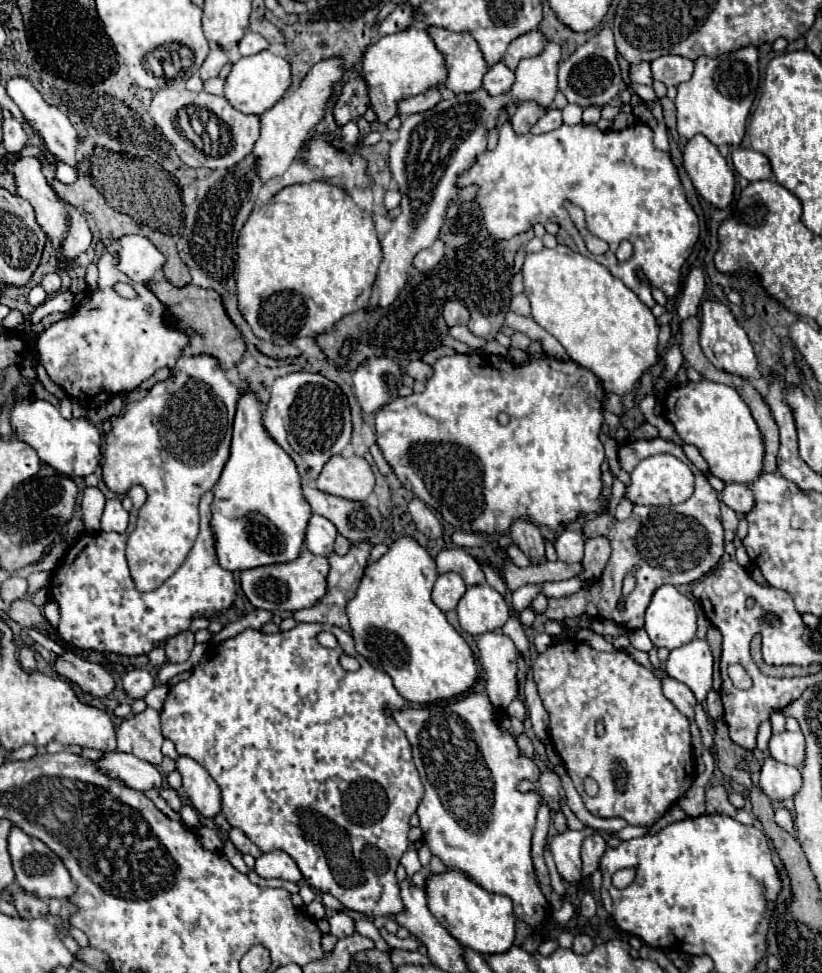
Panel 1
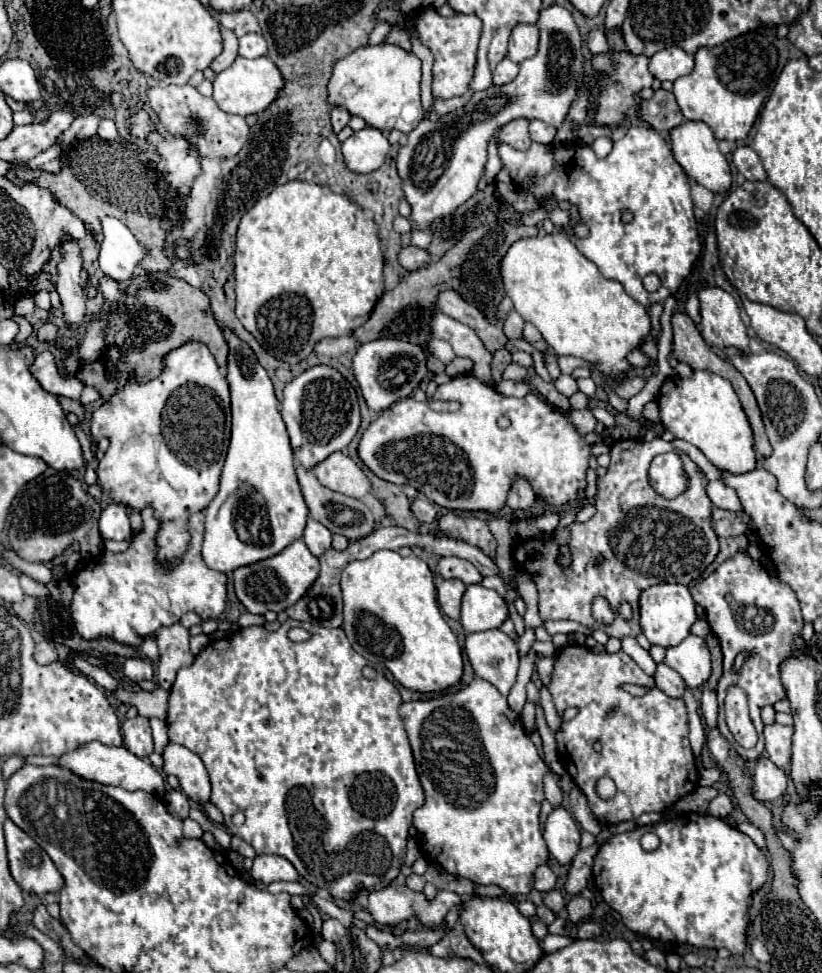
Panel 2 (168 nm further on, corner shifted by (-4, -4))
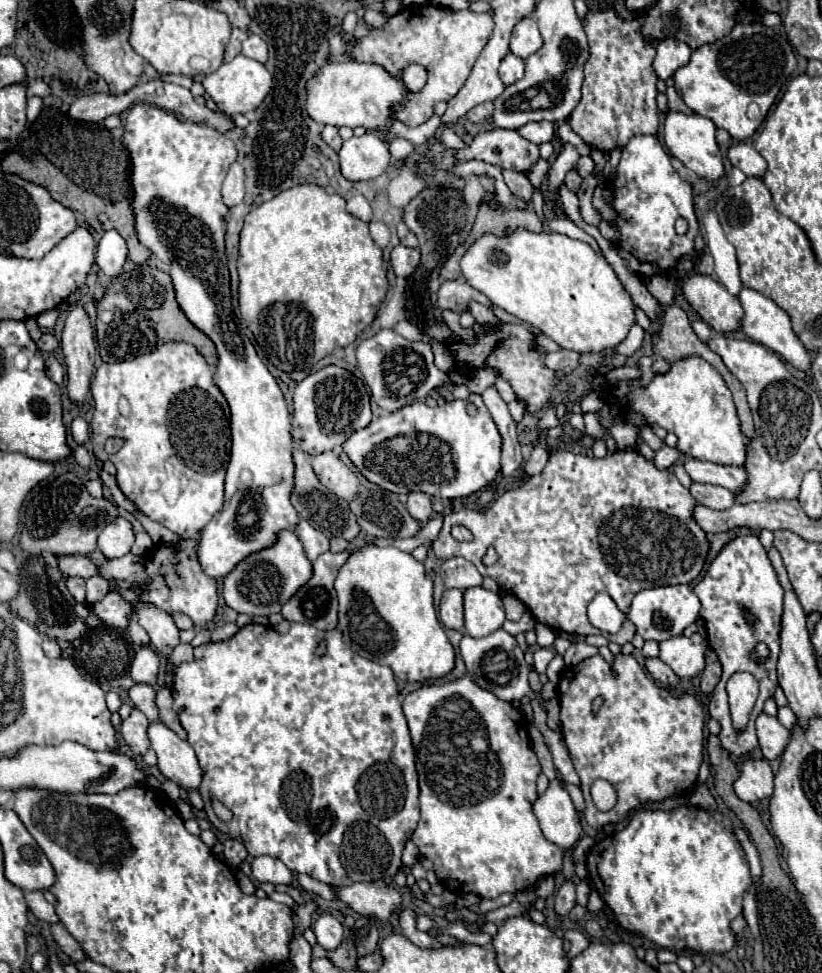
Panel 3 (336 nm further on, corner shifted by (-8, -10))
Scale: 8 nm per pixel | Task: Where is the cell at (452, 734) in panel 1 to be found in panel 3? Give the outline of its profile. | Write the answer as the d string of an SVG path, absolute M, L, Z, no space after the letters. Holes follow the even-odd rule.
M465 677L443 685L423 685L409 693L403 701L403 713L417 753L421 789L421 819L411 837L419 847L419 863L433 869L445 889L475 893L481 899L533 889L543 875L561 871L563 851L543 839L533 813L541 763L529 745L527 721L521 711Z

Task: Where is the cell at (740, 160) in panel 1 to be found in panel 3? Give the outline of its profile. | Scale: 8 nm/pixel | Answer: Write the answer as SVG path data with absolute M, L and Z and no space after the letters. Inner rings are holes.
M739 143L729 149L729 161L733 167L741 169L747 177L763 177L767 171L767 161L751 147L751 143Z

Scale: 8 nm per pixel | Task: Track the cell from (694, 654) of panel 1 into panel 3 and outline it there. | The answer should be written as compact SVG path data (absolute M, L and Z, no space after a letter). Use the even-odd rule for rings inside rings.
M695 633L691 637L679 635L675 639L659 643L659 647L659 659L665 661L681 679L693 679L705 669L707 639L701 633Z

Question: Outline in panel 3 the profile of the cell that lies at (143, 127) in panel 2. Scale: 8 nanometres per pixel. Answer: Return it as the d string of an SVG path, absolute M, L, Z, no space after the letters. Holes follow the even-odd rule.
M139 103L139 105L133 105L129 109L129 115L125 119L125 137L123 137L129 153L131 153L131 163L133 163L133 191L135 191L135 203L131 203L135 207L135 229L137 229L137 235L139 235L139 241L153 251L153 255L157 255L157 259L161 259L165 265L169 265L169 275L173 277L173 285L175 285L175 293L177 293L177 303L179 307L183 309L183 313L187 315L187 319L197 327L201 329L205 335L209 335L213 339L213 343L217 345L217 353L219 353L219 363L215 367L215 383L217 387L223 391L229 407L231 407L231 437L233 437L233 447L231 447L231 459L229 459L229 467L227 467L227 477L225 477L225 501L229 501L227 507L223 507L215 519L211 523L207 523L207 527L201 531L201 545L199 545L199 561L203 565L203 571L215 579L223 579L225 575L229 575L237 563L241 563L243 559L247 559L249 555L257 553L257 551L263 551L263 549L269 549L277 543L277 537L283 529L289 529L289 531L295 531L297 523L299 523L299 515L291 503L291 493L293 493L293 473L295 473L295 463L293 463L293 457L291 457L291 451L293 451L293 443L291 443L291 415L289 415L289 409L287 409L287 403L283 399L283 393L275 381L275 377L269 373L269 369L265 367L265 363L259 359L251 339L247 337L241 321L235 317L233 309L231 309L231 293L229 293L229 271L227 271L227 259L225 259L225 241L223 241L223 217L227 215L227 207L221 199L221 183L227 175L227 169L231 167L231 163L237 159L237 151L235 151L235 145L233 141L207 127L207 125L197 125L197 123L191 123L191 121L183 121L155 105L145 105L145 103Z

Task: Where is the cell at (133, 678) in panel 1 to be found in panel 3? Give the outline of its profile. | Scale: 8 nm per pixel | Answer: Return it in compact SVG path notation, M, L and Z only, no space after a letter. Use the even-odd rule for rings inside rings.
M141 647L131 663L129 675L135 683L155 685L159 675L159 655L151 647Z

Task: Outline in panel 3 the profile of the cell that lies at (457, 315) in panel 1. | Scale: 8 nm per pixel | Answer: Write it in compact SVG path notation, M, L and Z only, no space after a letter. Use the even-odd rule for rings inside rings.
M461 279L441 283L441 289L439 289L439 307L441 309L463 313L469 309L471 301L479 301L489 308L492 307L491 301L481 291L473 289L469 283L463 283Z

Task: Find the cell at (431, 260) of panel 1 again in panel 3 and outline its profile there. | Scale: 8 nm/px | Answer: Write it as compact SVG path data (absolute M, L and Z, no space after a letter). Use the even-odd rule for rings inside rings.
M397 245L391 251L391 263L397 277L409 277L419 267L419 249L411 249L405 245Z

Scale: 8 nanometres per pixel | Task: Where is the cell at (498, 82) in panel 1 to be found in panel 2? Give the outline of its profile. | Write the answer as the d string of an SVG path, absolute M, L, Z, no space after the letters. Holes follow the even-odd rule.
M505 57L503 61L499 61L499 65L493 71L493 83L495 85L505 85L509 81L513 81L519 73L519 65L513 63L509 57Z

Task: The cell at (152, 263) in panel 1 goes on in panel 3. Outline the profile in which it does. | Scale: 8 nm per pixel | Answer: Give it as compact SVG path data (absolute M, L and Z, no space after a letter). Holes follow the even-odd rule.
M105 231L101 241L97 243L95 263L109 277L119 277L123 273L123 265L127 261L127 241L115 231Z

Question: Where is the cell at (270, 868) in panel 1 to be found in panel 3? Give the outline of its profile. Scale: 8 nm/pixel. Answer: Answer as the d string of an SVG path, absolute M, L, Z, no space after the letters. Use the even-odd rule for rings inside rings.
M267 855L255 857L255 861L251 863L251 871L259 883L273 883L273 885L291 885L295 877L285 863Z

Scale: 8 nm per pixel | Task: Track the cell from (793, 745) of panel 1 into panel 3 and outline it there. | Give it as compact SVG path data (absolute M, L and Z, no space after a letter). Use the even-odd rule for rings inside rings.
M761 713L755 721L757 727L757 737L759 737L759 745L761 745L761 753L767 761L775 761L783 755L789 739L791 739L791 731L785 729L777 717L769 717L765 713Z

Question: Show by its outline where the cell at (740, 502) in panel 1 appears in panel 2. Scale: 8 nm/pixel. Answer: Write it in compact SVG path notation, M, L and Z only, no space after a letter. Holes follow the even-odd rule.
M709 481L707 487L707 497L709 501L713 503L713 507L719 507L719 509L727 509L727 511L739 511L743 509L741 507L741 501L735 493L735 489L731 489L729 485L725 485L723 481Z

